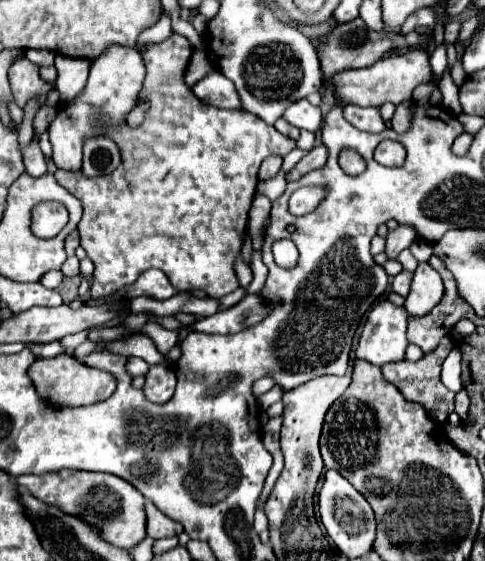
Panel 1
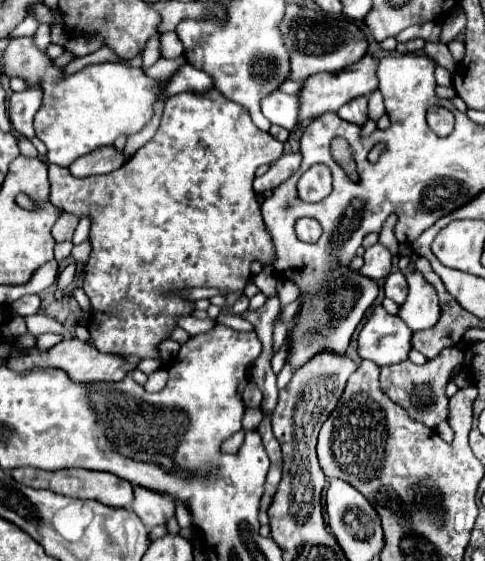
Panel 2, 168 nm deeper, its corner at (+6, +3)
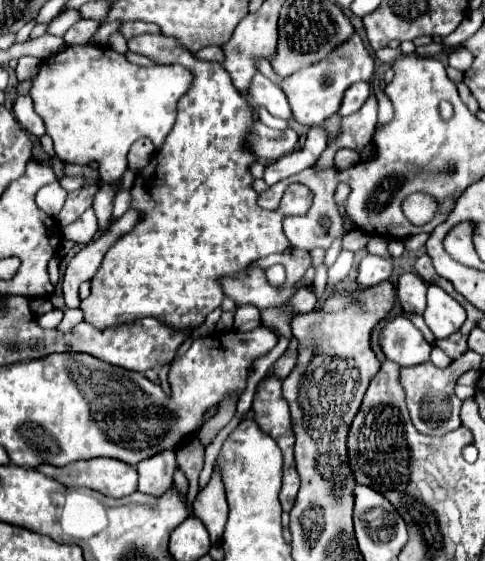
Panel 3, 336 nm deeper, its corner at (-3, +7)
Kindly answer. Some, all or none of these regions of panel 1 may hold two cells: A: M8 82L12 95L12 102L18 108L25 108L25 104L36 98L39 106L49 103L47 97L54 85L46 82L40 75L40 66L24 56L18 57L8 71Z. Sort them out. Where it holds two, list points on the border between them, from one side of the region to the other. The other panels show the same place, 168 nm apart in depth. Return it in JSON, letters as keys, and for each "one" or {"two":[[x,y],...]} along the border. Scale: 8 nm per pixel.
{"A":"one"}

